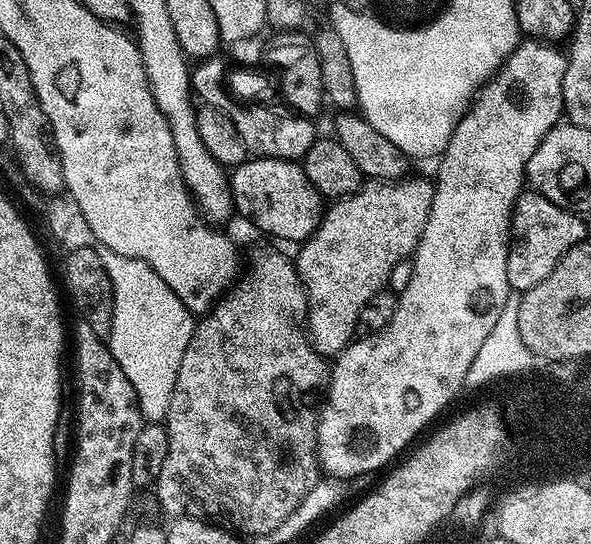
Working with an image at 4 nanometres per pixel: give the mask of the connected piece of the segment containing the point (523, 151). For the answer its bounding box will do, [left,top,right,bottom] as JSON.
[317,42,567,478]

